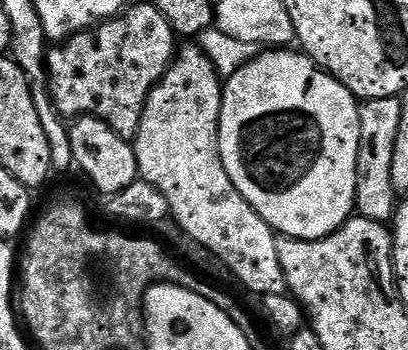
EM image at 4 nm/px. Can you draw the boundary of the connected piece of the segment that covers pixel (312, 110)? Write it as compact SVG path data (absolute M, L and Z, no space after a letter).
M265 49L226 78L221 96L217 144L227 177L277 235L292 239L325 239L355 211L359 157L358 100L308 55L293 49Z

